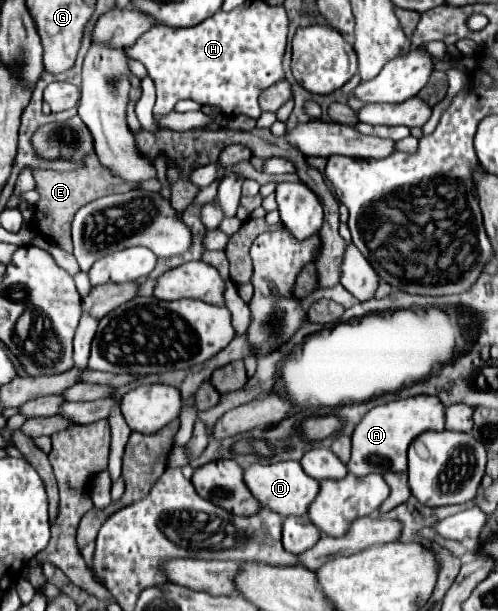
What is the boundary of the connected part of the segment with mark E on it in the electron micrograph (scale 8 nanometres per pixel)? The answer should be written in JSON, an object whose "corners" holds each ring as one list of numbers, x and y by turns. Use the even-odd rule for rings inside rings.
{"corners":[[90,152,84,162,76,170,66,170,66,172,56,172,56,170,42,170,34,168,32,176,36,180,36,192,40,194,38,204,34,206,34,216,30,220,30,228,36,230,44,240,50,240,52,244,60,246,66,252,72,252,72,240,70,240,70,222,78,208,84,204,102,198,106,194,118,194,118,192,128,192,130,188,142,188,150,190,150,180,140,182,140,184,130,184,122,180,120,176,114,176,108,172,106,166,100,164,96,152]]}

